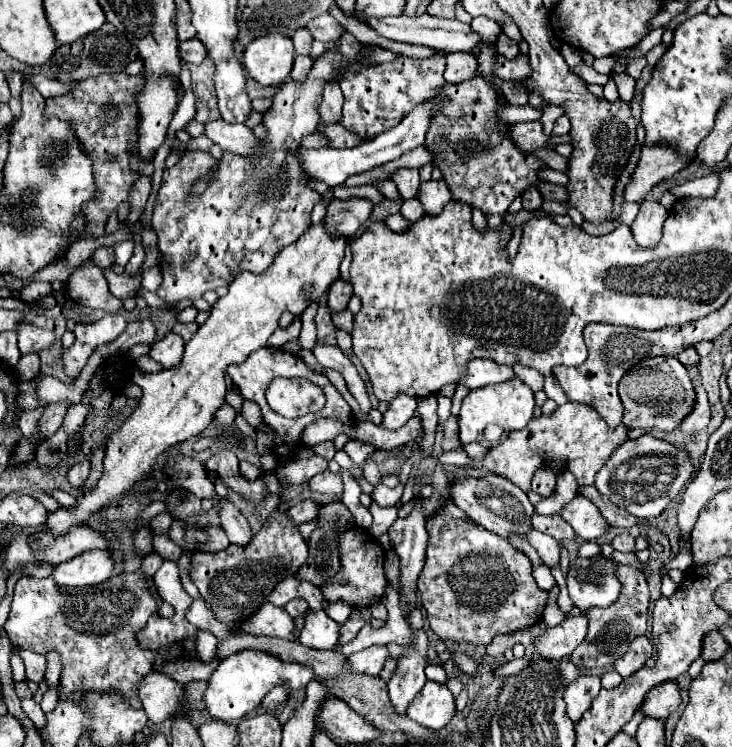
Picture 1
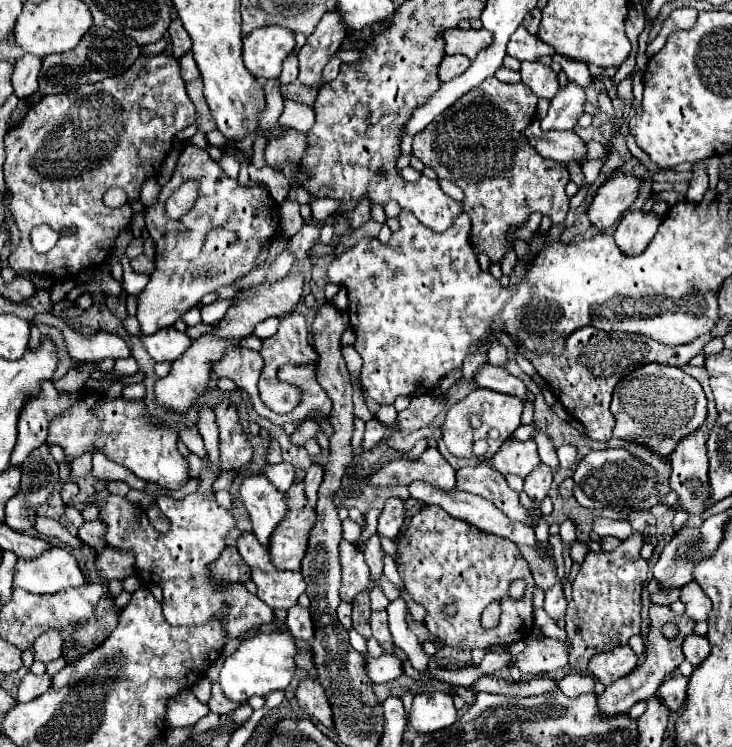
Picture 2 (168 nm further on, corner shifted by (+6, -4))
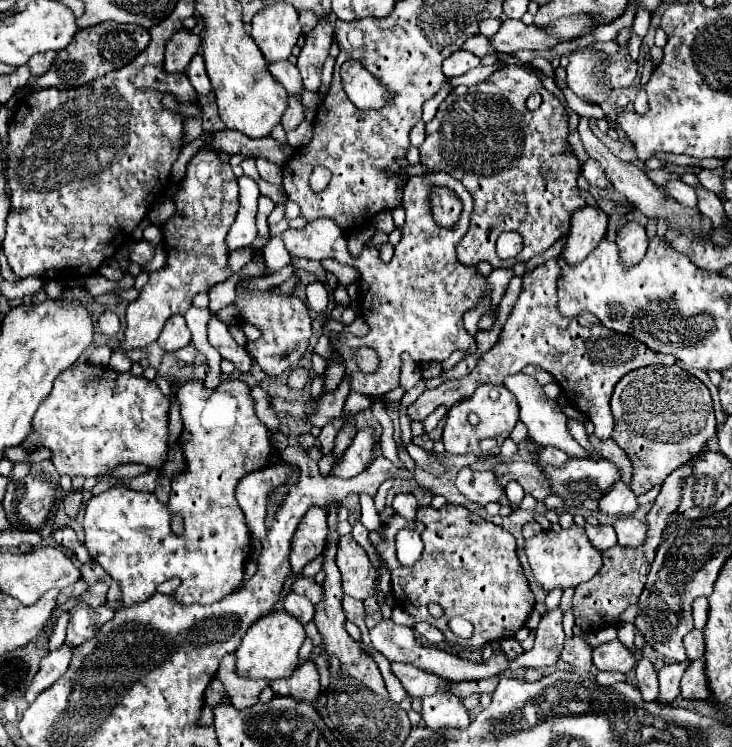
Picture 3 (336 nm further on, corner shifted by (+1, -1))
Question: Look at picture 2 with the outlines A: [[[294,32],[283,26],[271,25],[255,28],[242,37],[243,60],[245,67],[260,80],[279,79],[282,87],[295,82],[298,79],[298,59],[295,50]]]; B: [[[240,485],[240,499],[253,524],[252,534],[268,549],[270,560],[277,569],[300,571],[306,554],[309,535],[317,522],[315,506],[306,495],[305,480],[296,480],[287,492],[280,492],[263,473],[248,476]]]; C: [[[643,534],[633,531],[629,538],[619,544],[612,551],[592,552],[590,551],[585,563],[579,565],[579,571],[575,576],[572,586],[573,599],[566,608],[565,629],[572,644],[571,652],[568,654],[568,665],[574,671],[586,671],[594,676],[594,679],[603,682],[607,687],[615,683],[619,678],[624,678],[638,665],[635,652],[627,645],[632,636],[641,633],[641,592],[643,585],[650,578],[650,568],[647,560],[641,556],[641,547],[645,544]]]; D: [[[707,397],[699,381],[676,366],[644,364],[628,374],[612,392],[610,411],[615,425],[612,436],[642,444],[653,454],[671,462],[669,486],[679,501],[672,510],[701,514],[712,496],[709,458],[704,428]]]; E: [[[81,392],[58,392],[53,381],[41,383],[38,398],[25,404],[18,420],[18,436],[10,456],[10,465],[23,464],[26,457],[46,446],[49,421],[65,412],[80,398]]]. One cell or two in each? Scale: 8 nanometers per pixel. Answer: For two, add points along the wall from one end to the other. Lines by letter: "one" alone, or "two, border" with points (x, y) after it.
A: two, border (293, 52), (282, 62), (278, 77)
B: two, border (286, 492), (288, 511), (274, 528), (269, 539), (268, 549)
C: two, border (626, 645), (617, 645), (606, 651), (596, 653), (588, 661), (587, 671)
D: two, border (702, 430), (695, 431), (683, 438), (675, 446), (670, 459)
E: one

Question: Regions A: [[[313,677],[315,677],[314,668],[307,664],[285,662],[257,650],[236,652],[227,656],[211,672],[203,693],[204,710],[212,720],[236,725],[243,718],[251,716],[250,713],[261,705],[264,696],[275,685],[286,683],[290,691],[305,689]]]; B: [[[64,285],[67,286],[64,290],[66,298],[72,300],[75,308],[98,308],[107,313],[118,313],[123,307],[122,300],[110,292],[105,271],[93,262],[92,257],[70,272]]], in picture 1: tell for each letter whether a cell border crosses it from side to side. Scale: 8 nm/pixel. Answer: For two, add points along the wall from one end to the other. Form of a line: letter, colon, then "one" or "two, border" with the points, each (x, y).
A: one
B: one

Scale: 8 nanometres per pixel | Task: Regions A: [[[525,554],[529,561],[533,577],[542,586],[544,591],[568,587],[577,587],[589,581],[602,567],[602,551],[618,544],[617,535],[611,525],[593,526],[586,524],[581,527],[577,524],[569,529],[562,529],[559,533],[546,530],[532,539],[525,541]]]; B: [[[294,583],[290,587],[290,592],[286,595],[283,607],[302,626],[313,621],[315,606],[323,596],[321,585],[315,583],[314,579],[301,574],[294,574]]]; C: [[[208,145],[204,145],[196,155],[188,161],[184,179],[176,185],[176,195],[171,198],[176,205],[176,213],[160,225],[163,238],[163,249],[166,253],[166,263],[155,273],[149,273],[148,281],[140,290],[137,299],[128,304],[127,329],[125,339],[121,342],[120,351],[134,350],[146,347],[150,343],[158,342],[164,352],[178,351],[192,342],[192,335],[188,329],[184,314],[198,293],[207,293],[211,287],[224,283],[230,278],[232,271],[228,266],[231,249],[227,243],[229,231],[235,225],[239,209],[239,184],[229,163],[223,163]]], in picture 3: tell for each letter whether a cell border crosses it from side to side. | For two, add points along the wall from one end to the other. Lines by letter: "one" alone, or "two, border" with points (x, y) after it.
A: two, border (584, 526), (583, 529), (587, 538), (601, 552)
B: two, border (290, 592), (303, 594), (315, 605)
C: two, border (183, 315), (174, 314), (161, 328), (157, 341)

